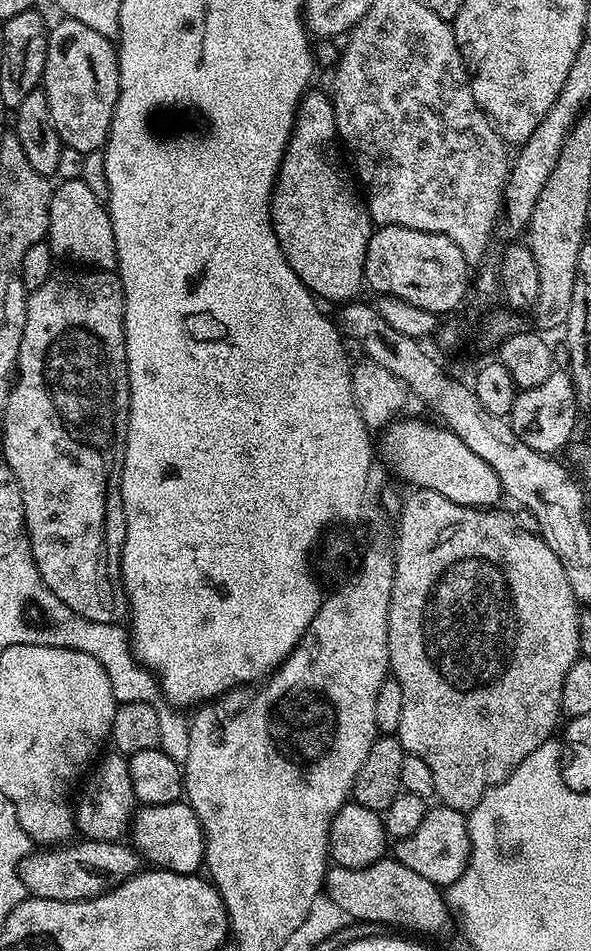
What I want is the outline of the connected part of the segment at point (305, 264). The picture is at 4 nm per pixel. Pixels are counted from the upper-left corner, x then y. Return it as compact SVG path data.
M327 91L305 92L300 100L300 109L296 111L296 124L292 128L292 137L284 151L272 191L272 229L294 274L298 274L298 278L312 291L313 296L324 302L329 300L335 306L355 301L359 297L356 295L359 294L360 287L365 287L366 250L374 231L372 217L368 214L353 177L350 172L348 177L347 170L340 168L339 151L341 149L338 147L336 115L331 95Z

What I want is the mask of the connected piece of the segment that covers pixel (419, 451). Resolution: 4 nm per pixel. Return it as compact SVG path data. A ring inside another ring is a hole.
M397 418L383 429L381 438L378 440L378 452L384 455L384 460L405 480L406 483L412 484L413 489L425 488L426 490L438 490L438 494L442 494L442 498L450 498L450 502L458 502L467 508L496 508L499 500L502 500L500 483L498 482L498 474L494 474L494 470L490 470L490 466L486 462L482 462L482 458L478 458L478 454L474 454L474 450L470 450L470 446L466 446L466 442L462 442L462 438L458 438L458 434L454 434L450 429L441 426L439 423L427 424L424 420L404 420L405 418Z

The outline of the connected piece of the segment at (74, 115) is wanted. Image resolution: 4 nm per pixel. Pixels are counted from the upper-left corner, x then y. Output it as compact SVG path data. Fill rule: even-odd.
M60 18L57 24L51 25L48 34L42 90L46 94L50 118L54 122L54 130L58 130L61 145L65 149L73 148L79 154L101 151L108 141L108 131L120 97L120 57L117 45L109 37L98 34L98 30L90 30L90 26L83 22Z

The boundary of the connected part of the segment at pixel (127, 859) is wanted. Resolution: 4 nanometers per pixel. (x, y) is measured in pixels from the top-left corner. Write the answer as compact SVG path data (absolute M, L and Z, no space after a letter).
M84 838L55 850L29 853L18 865L24 891L37 900L58 902L89 900L101 896L103 892L109 892L111 888L141 871L140 853L131 845L123 844L125 843Z

